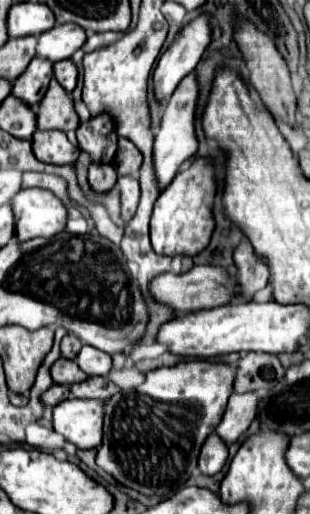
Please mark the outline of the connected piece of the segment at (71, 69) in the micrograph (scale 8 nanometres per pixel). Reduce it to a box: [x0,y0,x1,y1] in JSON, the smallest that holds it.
[54,59,78,93]

